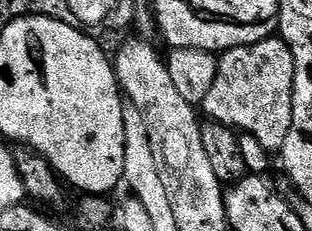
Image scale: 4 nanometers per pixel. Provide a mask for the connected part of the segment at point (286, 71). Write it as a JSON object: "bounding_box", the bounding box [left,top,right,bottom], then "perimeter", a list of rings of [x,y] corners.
{"bounding_box":[201,37,295,153],"perimeter":[[[281,37],[262,39],[253,45],[234,47],[222,52],[218,56],[218,61],[217,81],[213,81],[213,89],[209,89],[209,93],[205,93],[205,101],[201,105],[202,114],[208,120],[232,127],[239,133],[257,137],[257,141],[261,141],[261,145],[269,153],[282,152],[285,137],[289,137],[293,125],[295,62],[291,46]]]}

